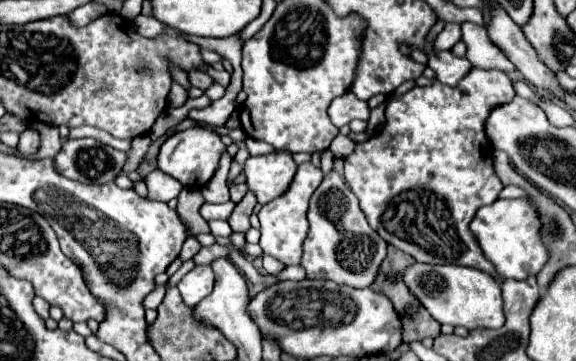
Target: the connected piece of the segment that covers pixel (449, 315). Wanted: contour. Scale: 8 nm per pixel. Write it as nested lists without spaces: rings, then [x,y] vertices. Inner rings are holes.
[[[416,262],[406,268],[404,282],[414,292],[414,296],[426,306],[432,318],[440,324],[464,326],[470,332],[478,328],[500,328],[504,324],[500,284],[482,270],[466,266],[432,266]]]

